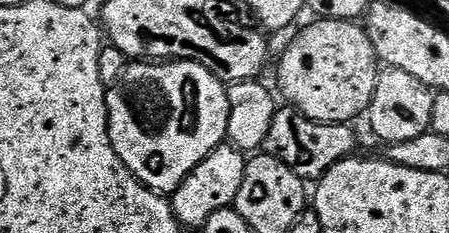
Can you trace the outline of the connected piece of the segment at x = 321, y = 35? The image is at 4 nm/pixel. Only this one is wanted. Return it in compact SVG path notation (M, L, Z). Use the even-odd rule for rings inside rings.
M322 19L312 20L312 25L307 25L295 37L295 42L288 47L283 53L283 58L279 61L279 89L278 92L284 93L287 96L286 104L290 108L297 109L299 112L304 113L309 119L314 121L324 121L325 123L337 123L342 125L344 123L354 122L354 117L362 118L367 112L367 108L371 106L373 99L373 91L375 90L375 78L377 76L377 58L373 51L373 43L369 39L366 28L362 24L353 21L324 21Z

